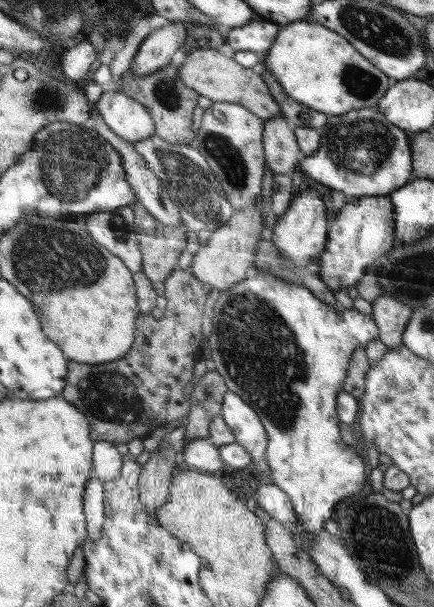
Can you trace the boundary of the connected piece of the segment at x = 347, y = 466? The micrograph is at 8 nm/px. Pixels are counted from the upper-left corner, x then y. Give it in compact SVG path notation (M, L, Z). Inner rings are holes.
M270 272L258 273L251 279L246 277L227 291L217 293L215 302L212 304L211 319L213 329L211 335L208 337L208 345L211 349L210 357L216 365L215 370L223 377L226 387L236 393L236 395L241 396L245 403L249 404L261 417L261 421L265 425L266 435L269 437L269 445L266 448L266 459L268 467L270 467L268 471L270 478L289 497L289 503L291 503L295 514L295 523L301 526L304 532L302 537L312 537L314 539L318 533L325 531L324 524L328 519L332 519L332 515L336 511L336 505L340 501L344 501L344 499L351 498L356 493L360 493L368 485L368 479L366 479L366 473L368 473L368 467L370 467L368 459L362 453L356 453L354 449L350 449L342 441L342 437L340 437L341 419L338 419L337 398L343 390L342 385L344 385L344 379L348 375L348 367L350 367L354 351L356 349L365 350L366 345L370 341L379 338L377 320L374 319L372 314L362 314L355 308L349 309L345 315L345 312L341 308L336 310L336 308L322 303L320 299L303 286L286 282L280 278L279 274Z

